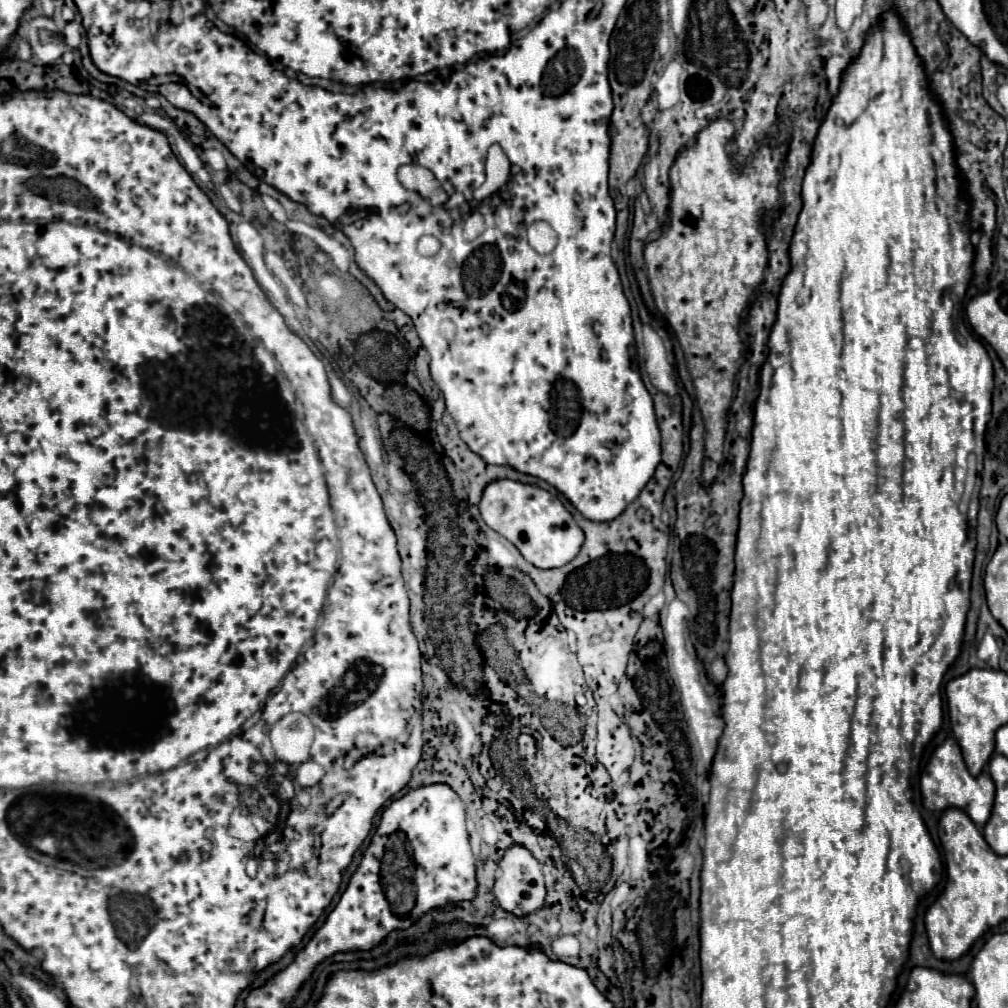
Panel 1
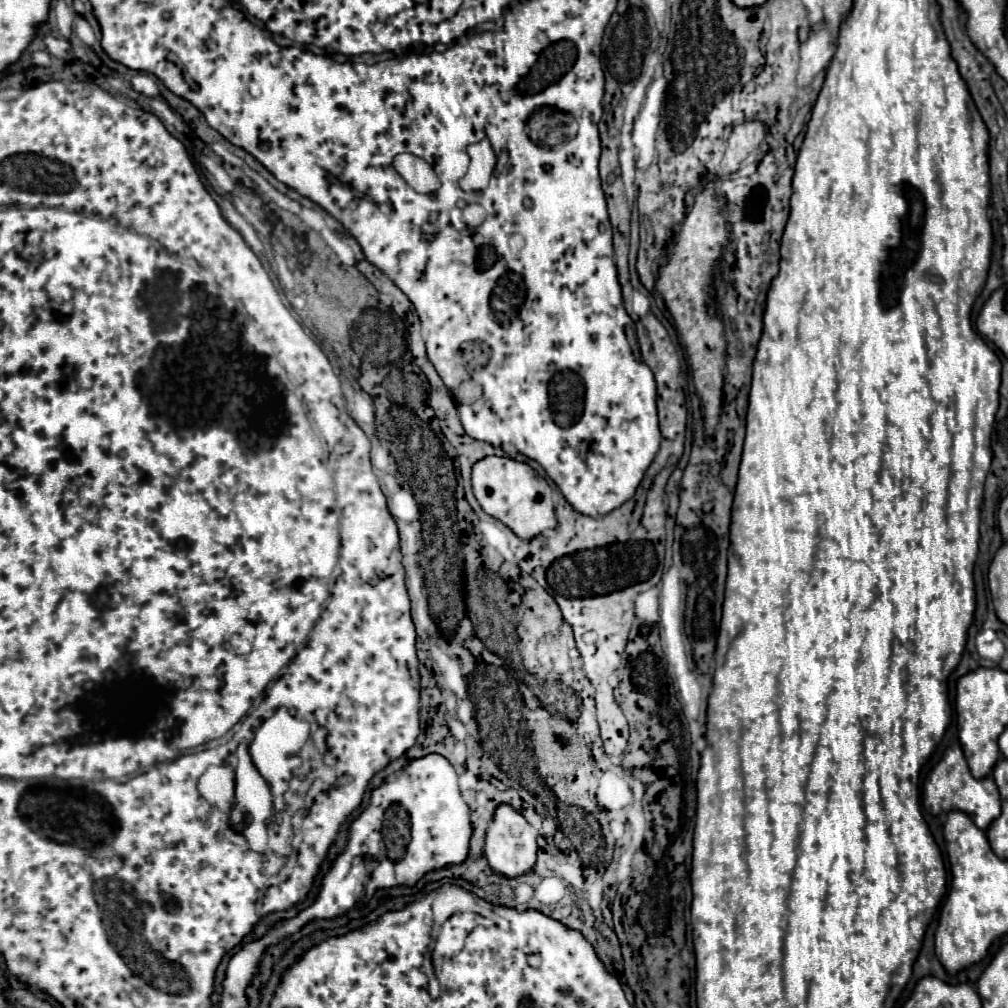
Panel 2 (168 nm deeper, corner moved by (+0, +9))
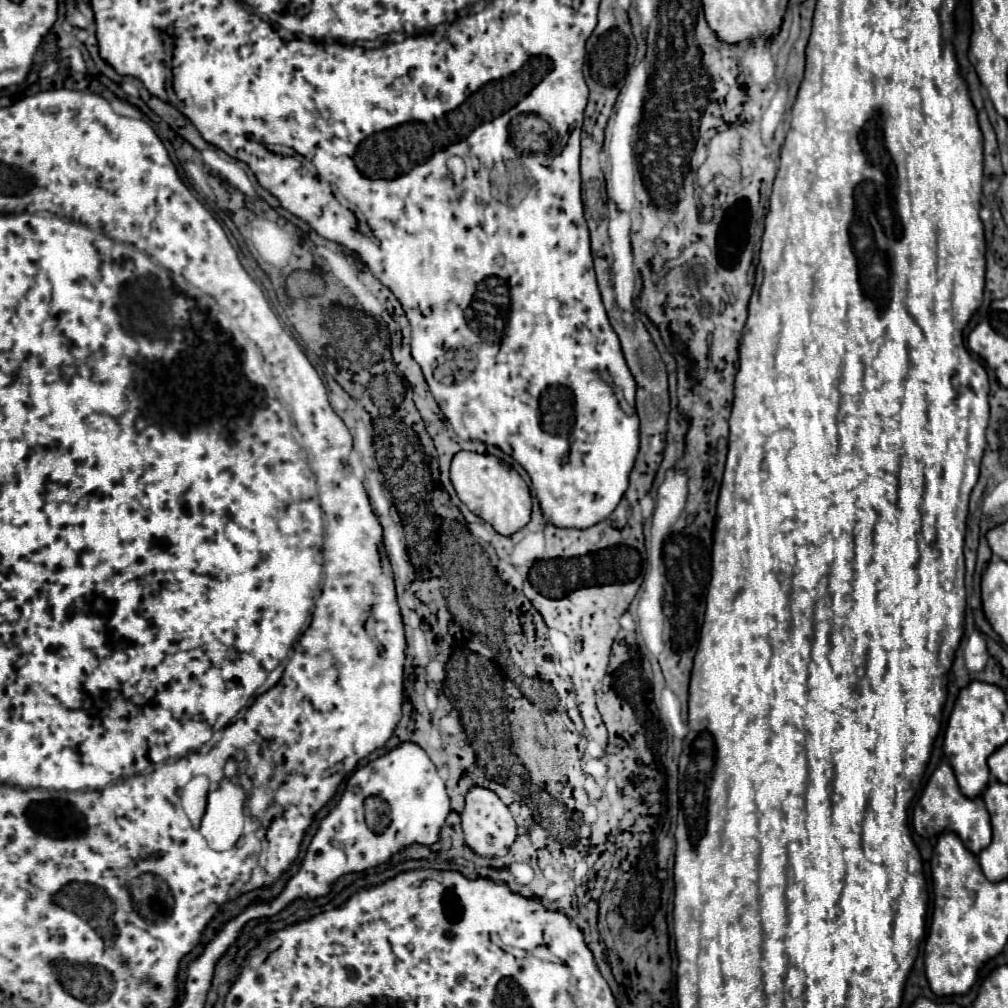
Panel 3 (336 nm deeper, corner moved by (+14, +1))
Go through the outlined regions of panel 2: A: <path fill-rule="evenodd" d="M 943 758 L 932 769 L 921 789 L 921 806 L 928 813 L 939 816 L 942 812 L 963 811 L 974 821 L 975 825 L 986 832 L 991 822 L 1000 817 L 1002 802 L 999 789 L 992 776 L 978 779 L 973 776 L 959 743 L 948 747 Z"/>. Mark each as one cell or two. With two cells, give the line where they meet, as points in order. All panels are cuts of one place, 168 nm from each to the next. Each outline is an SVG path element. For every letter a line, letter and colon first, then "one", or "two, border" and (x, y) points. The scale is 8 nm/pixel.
A: one

